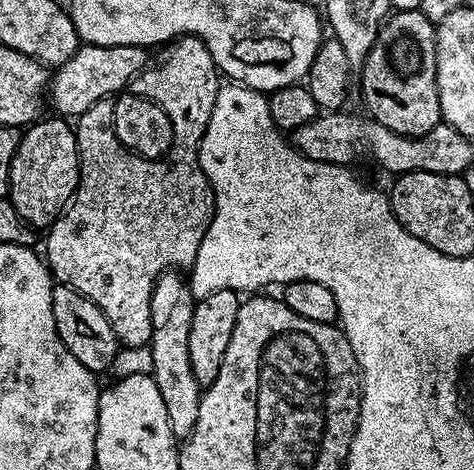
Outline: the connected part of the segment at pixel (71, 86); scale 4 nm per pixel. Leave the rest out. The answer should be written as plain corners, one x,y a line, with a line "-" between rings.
82,43
67,58
67,62
56,65
52,69
48,103
54,108
56,115
61,118
76,118
100,100
116,97
116,92
124,93
129,85
138,79
137,76
145,67
148,69
149,55
146,49
132,44
131,46
95,46

